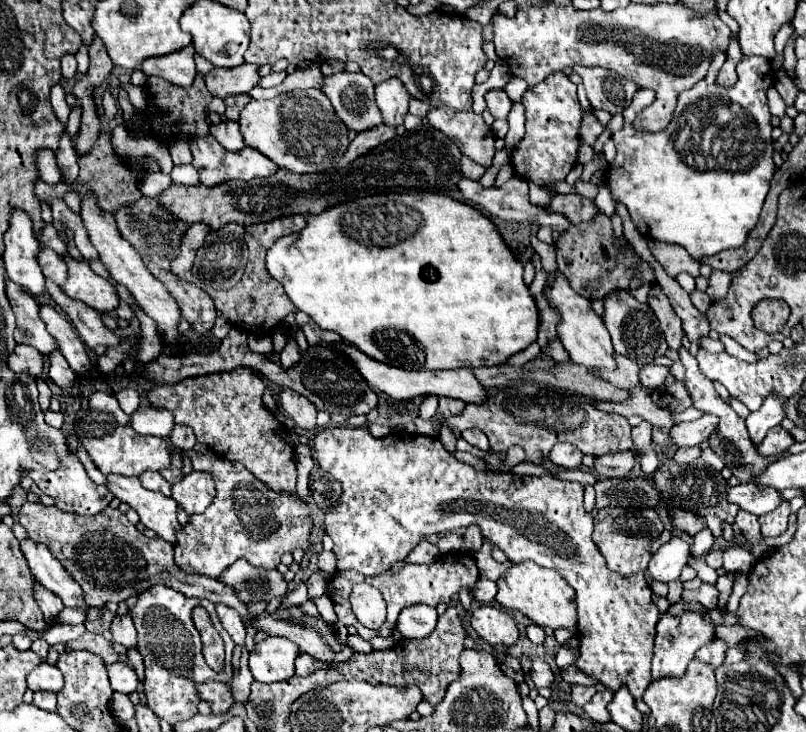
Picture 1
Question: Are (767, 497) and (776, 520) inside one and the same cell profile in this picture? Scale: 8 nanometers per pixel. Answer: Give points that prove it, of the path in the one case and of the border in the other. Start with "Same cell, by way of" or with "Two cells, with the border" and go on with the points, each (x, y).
Two cells, with the border (758, 516), (770, 513), (771, 511), (778, 509), (779, 505), (782, 505), (784, 501)

